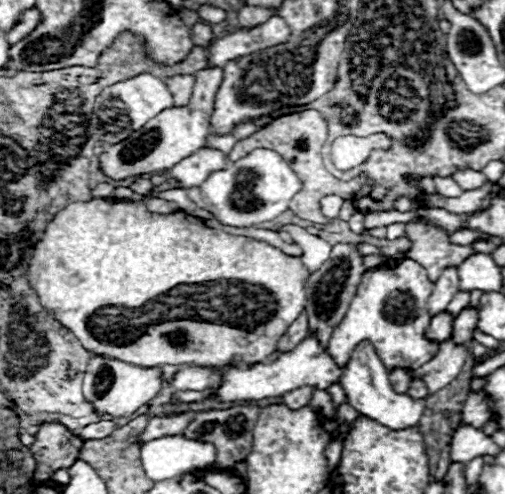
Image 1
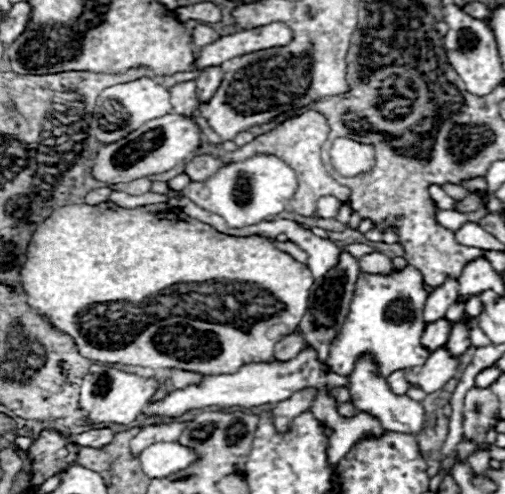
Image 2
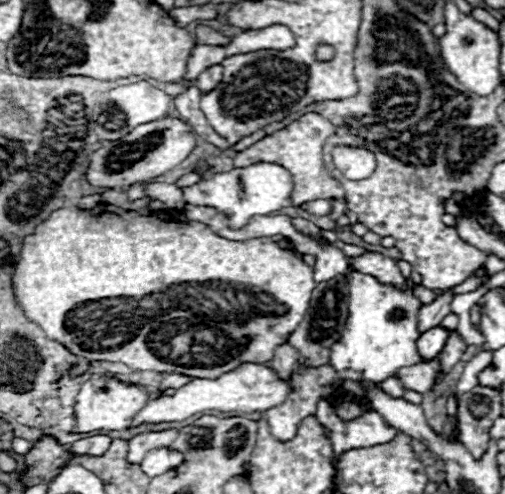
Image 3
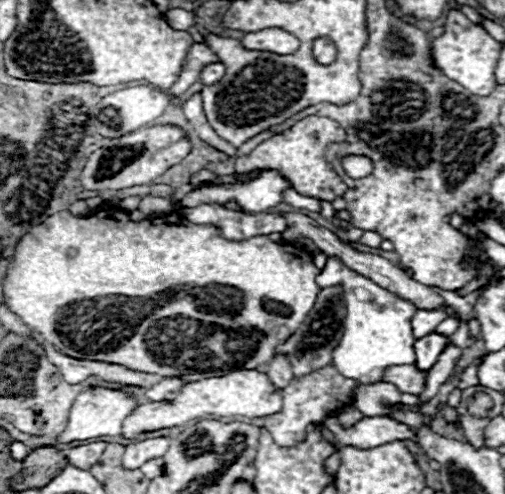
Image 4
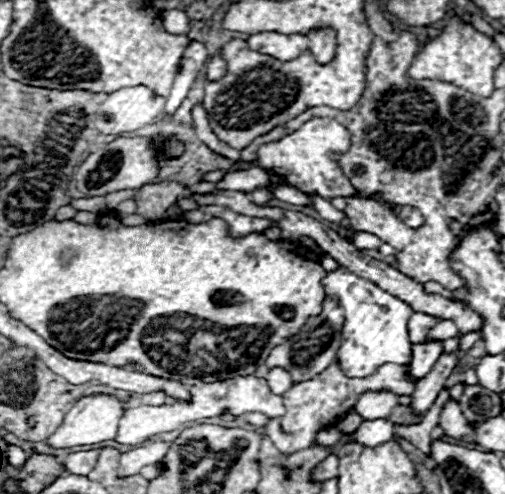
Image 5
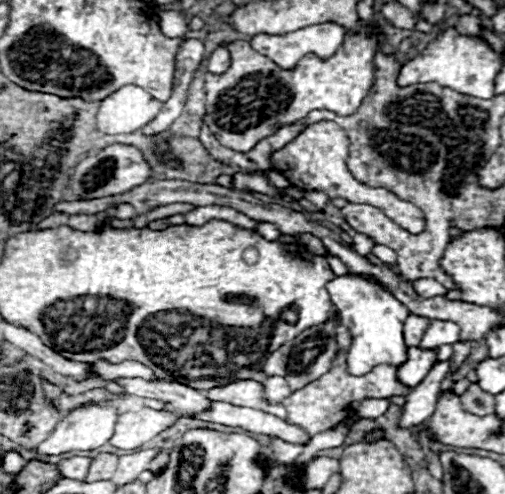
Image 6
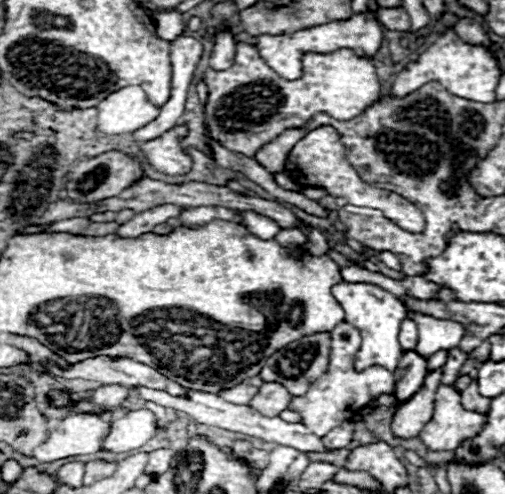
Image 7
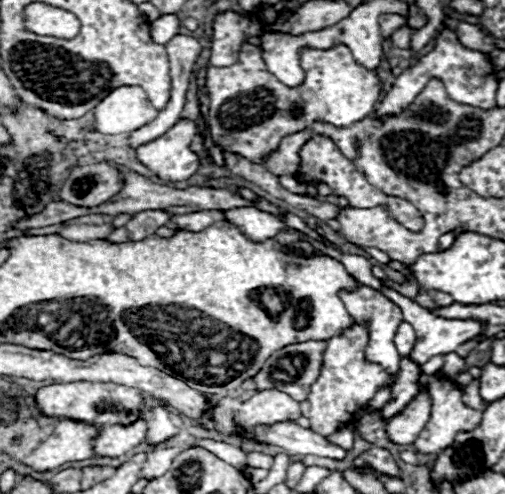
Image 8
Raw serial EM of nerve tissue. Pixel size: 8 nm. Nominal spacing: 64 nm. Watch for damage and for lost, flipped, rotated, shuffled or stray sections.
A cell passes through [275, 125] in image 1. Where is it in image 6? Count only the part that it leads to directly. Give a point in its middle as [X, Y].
[317, 160]

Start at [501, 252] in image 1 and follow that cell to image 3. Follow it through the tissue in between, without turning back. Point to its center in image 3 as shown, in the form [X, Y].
[493, 265]

